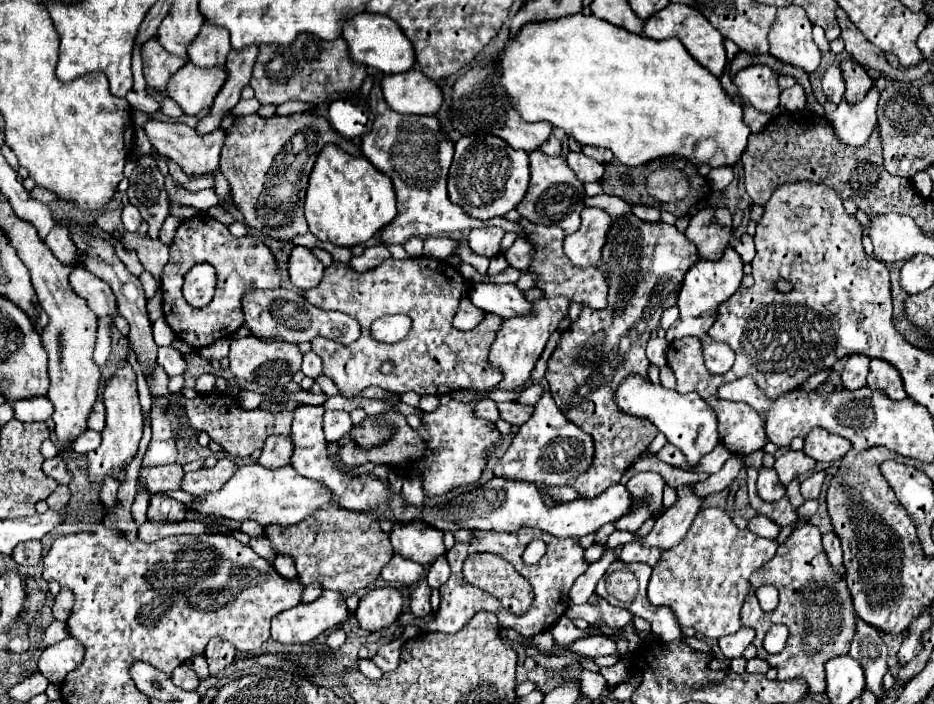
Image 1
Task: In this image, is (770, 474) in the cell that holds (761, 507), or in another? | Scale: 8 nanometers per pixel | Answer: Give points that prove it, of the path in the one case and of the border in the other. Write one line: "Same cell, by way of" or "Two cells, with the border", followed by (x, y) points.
Two cells, with the border (760, 470), (756, 487), (758, 495), (761, 497), (761, 500), (770, 503), (775, 503), (776, 501), (780, 501), (780, 499), (783, 499), (785, 496)

